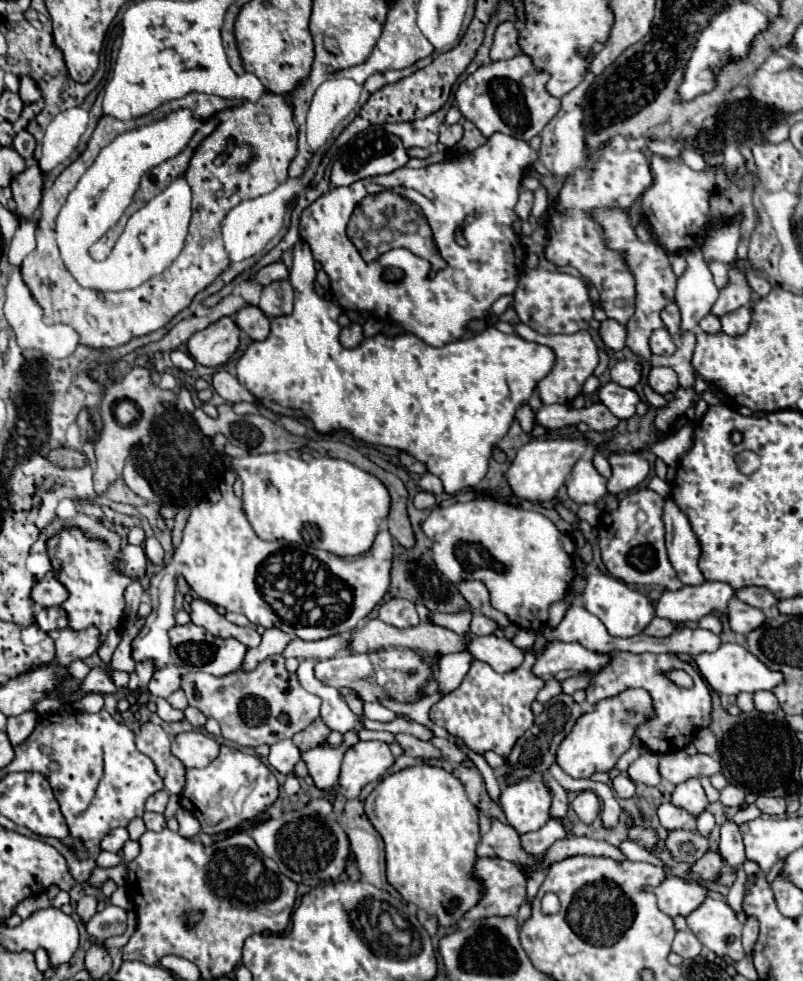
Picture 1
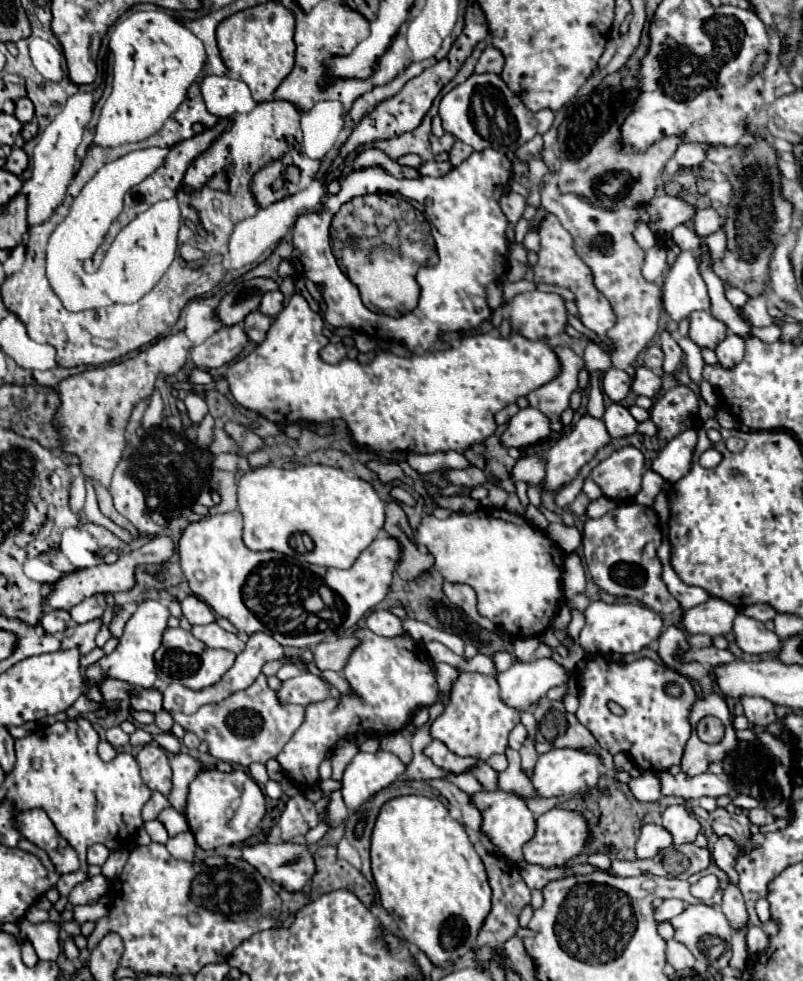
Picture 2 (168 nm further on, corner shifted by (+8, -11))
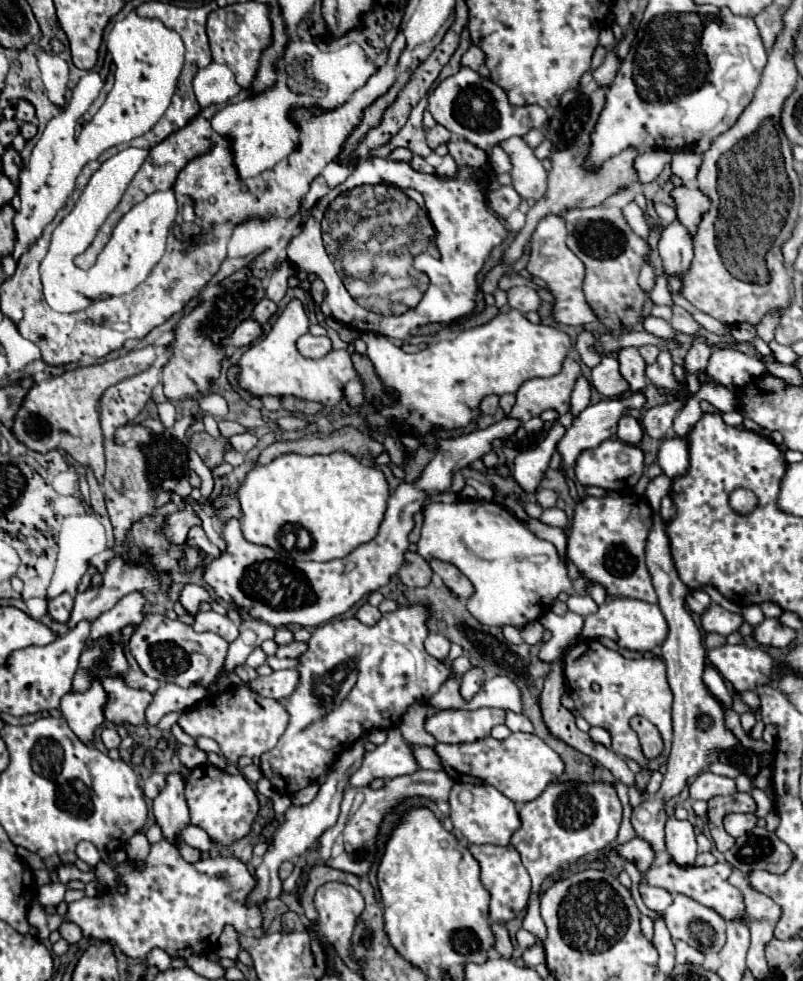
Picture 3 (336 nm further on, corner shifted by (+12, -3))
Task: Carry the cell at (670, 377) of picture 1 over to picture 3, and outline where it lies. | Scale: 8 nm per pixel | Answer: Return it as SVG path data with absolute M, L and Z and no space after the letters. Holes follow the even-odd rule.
M624 348L618 352L618 362L620 362L620 374L630 384L630 390L644 392L648 378L644 374L646 362L644 358L640 358L640 352L636 348Z

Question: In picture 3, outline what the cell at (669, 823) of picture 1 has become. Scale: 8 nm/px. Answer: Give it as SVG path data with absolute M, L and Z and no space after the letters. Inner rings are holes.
M632 838L630 842L626 842L622 846L614 846L614 848L622 858L634 862L640 872L644 872L656 858L656 854L652 854L652 846L648 846L648 842L644 842L644 838Z

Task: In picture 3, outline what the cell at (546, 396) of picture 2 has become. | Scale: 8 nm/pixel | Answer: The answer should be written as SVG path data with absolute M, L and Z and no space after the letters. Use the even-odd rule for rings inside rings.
M568 356L556 376L526 380L518 390L518 402L514 404L510 416L526 422L540 416L548 408L556 410L558 414L566 414L570 410L570 394L578 374L580 364Z

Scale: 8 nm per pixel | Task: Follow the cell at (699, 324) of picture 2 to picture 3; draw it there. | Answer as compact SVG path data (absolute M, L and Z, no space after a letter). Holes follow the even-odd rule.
M694 336L694 342L686 354L686 364L684 364L690 394L696 394L700 390L700 382L696 374L706 368L710 354L712 354L712 346L708 344L708 340L704 336Z

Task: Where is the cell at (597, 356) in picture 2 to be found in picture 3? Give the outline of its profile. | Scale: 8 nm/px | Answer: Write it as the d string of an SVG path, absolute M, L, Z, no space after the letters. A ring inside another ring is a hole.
M580 376L576 386L574 386L574 392L572 392L570 410L574 416L578 416L588 404L590 404L590 382L584 376Z

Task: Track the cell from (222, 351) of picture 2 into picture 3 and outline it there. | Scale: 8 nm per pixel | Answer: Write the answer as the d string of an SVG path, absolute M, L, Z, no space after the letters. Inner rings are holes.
M248 318L248 320L240 322L240 326L236 326L236 330L234 330L228 338L222 338L220 344L222 344L222 346L236 346L236 348L240 348L240 346L250 346L260 334L262 334L260 324Z

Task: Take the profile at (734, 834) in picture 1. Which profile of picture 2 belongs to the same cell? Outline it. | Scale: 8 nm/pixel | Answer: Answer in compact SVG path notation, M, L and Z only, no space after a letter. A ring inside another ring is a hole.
M728 884L728 890L724 890L724 900L722 900L722 912L728 918L732 928L744 928L748 924L748 912L746 912L746 904L744 898L738 890L738 886Z

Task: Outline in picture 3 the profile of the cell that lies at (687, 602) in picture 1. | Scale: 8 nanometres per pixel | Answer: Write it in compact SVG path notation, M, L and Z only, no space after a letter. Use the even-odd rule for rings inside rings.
M710 604L704 614L700 616L700 624L706 632L718 632L722 636L728 636L732 632L736 632L742 624L742 616L724 610L718 604Z

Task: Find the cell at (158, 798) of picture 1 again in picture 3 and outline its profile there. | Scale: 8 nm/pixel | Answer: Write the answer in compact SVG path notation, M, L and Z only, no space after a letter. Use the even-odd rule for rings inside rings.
M154 772L154 774L144 782L144 796L150 798L150 800L154 800L164 786L166 786L166 776L160 774L160 772Z

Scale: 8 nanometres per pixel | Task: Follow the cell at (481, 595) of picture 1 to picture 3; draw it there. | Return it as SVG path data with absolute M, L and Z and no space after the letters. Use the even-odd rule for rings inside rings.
M432 560L430 562L432 570L444 580L444 584L450 588L452 594L456 594L458 598L470 598L474 594L474 586L468 582L468 578L452 564L446 564L442 560Z

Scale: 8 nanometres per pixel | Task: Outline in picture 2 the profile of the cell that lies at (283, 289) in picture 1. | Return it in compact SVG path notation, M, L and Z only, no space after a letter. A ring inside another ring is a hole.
M274 290L274 292L268 292L268 294L264 294L264 298L262 298L262 304L260 304L260 312L264 312L264 314L268 314L268 316L276 316L282 308L284 308L284 296L282 296L282 292L280 290Z

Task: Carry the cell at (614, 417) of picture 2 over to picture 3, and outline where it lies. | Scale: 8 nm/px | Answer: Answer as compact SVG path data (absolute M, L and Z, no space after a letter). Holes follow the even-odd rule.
M622 416L618 420L618 438L622 442L628 442L628 444L638 444L642 440L642 426L638 420L634 420L632 416Z

